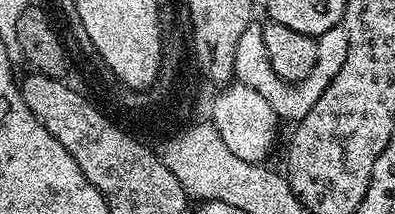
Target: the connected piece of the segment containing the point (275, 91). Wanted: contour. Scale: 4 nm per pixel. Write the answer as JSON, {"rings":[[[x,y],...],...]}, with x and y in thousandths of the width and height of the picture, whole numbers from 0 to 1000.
{"rings":[[[643,103],[623,121],[623,145],[613,154],[613,182],[603,196],[603,238],[592,252],[595,369],[605,388],[633,402],[633,421],[648,425],[663,458],[673,458],[673,477],[684,477],[684,514],[694,514],[694,533],[711,565],[757,570],[765,551],[775,551],[775,533],[785,533],[795,477],[815,458],[825,402],[846,383],[846,346],[866,327],[866,290],[876,290],[876,252],[886,234],[881,164],[866,121],[825,140],[805,182],[810,229],[795,327],[785,327],[785,346],[762,374],[747,383],[719,374],[694,336],[694,308],[684,308],[684,271],[673,252],[666,126]]]}

